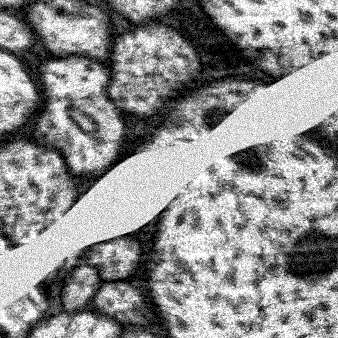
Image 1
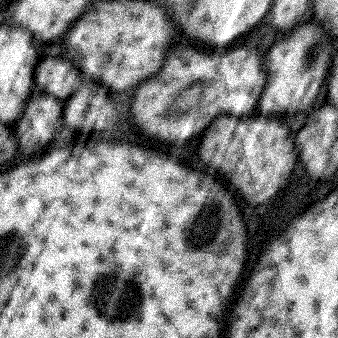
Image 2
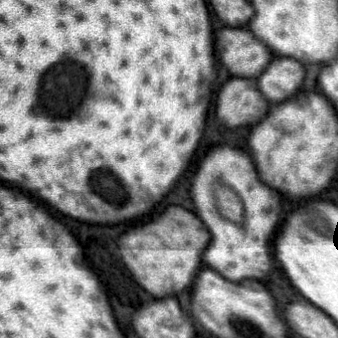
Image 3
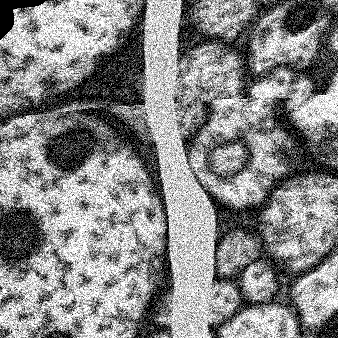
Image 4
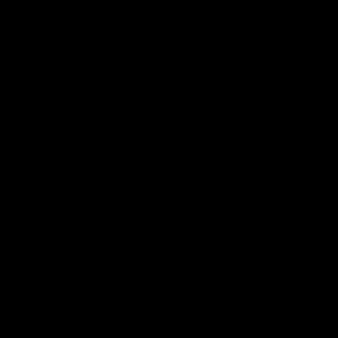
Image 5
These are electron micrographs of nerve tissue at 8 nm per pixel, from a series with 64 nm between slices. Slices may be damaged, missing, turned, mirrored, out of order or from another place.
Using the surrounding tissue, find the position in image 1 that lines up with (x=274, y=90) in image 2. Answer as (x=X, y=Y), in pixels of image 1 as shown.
(x=88, y=48)

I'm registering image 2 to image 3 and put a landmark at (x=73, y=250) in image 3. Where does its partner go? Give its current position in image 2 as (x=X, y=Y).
(x=274, y=245)

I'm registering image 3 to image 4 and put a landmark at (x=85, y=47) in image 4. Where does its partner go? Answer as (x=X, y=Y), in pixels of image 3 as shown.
(x=64, y=268)

